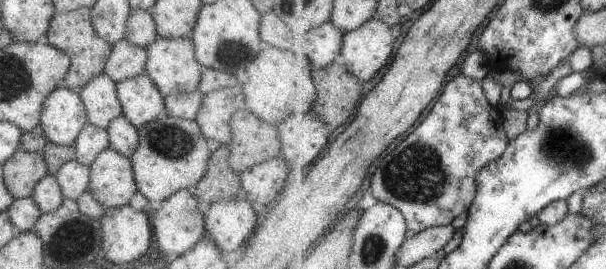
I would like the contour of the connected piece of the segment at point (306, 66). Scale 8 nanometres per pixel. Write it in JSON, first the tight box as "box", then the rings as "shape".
{"box":[241,46,319,125],"shape":[[[267,46],[248,61],[245,72],[246,84],[241,85],[243,108],[264,122],[277,125],[292,113],[314,110],[319,95],[313,76],[314,64],[302,53],[300,56],[286,50],[285,46]]]}

